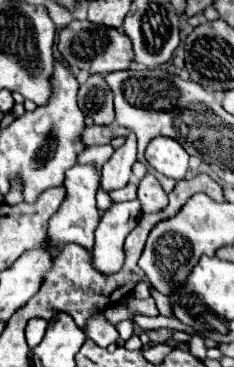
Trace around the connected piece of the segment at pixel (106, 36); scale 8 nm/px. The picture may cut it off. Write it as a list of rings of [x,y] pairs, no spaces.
[[[71,21],[65,29],[59,31],[59,51],[63,61],[73,69],[87,69],[89,73],[111,73],[119,69],[129,69],[133,65],[133,43],[129,37],[113,27],[93,25],[89,21]]]

